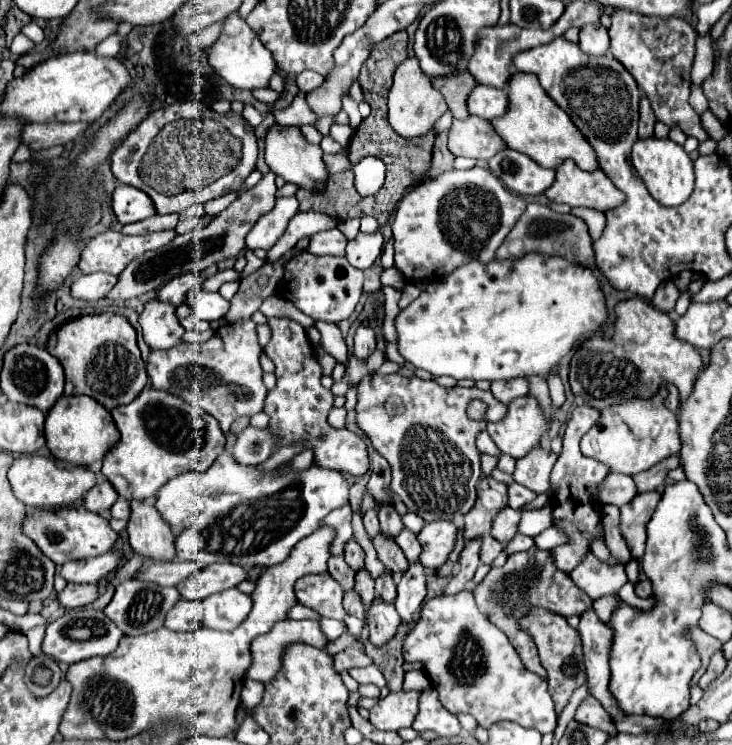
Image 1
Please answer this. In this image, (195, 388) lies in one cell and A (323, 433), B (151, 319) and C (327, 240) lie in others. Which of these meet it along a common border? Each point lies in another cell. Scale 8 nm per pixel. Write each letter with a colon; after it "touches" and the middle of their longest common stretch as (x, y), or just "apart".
A: touches (265, 399)
B: touches (168, 348)
C: apart

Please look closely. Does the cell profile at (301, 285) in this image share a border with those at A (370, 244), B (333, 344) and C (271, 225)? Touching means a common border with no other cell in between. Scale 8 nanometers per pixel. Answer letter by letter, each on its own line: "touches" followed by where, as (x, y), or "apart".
A: touches (352, 264)
B: touches (326, 321)
C: apart

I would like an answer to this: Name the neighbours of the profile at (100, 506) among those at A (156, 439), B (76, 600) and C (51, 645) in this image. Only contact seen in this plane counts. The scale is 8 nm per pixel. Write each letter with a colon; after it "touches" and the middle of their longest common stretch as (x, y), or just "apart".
A: touches (113, 486)
B: apart
C: apart

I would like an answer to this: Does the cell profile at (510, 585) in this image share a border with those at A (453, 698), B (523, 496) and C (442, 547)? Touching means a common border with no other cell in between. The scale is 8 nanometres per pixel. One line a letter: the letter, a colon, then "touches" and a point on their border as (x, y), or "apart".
A: touches (505, 636)
B: apart
C: apart

